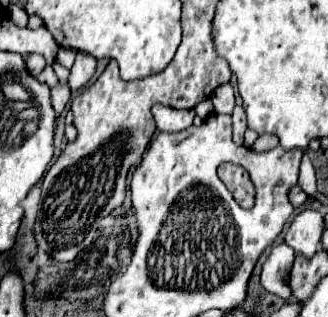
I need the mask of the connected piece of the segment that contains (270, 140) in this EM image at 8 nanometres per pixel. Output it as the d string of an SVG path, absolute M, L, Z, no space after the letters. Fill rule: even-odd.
M266 133L257 138L252 146L252 149L256 150L256 152L264 152L264 150L272 150L274 146L278 146L278 140L276 140L276 136Z

